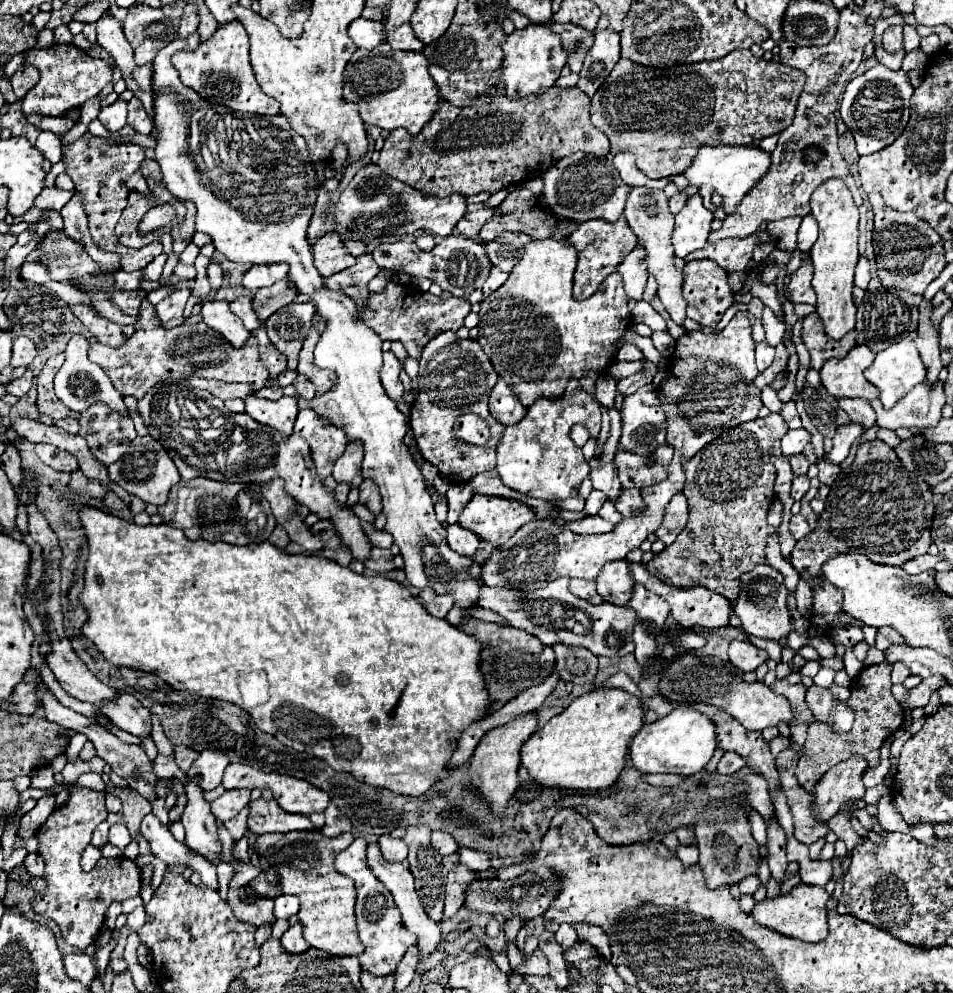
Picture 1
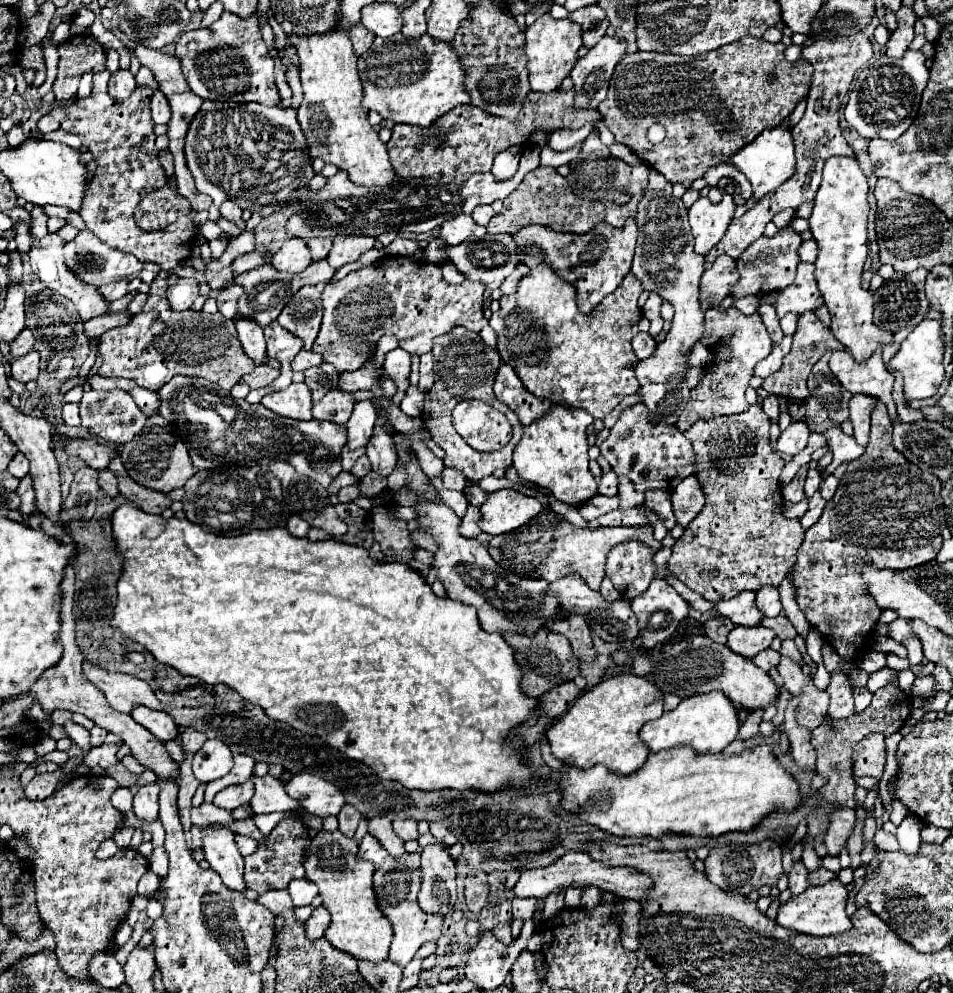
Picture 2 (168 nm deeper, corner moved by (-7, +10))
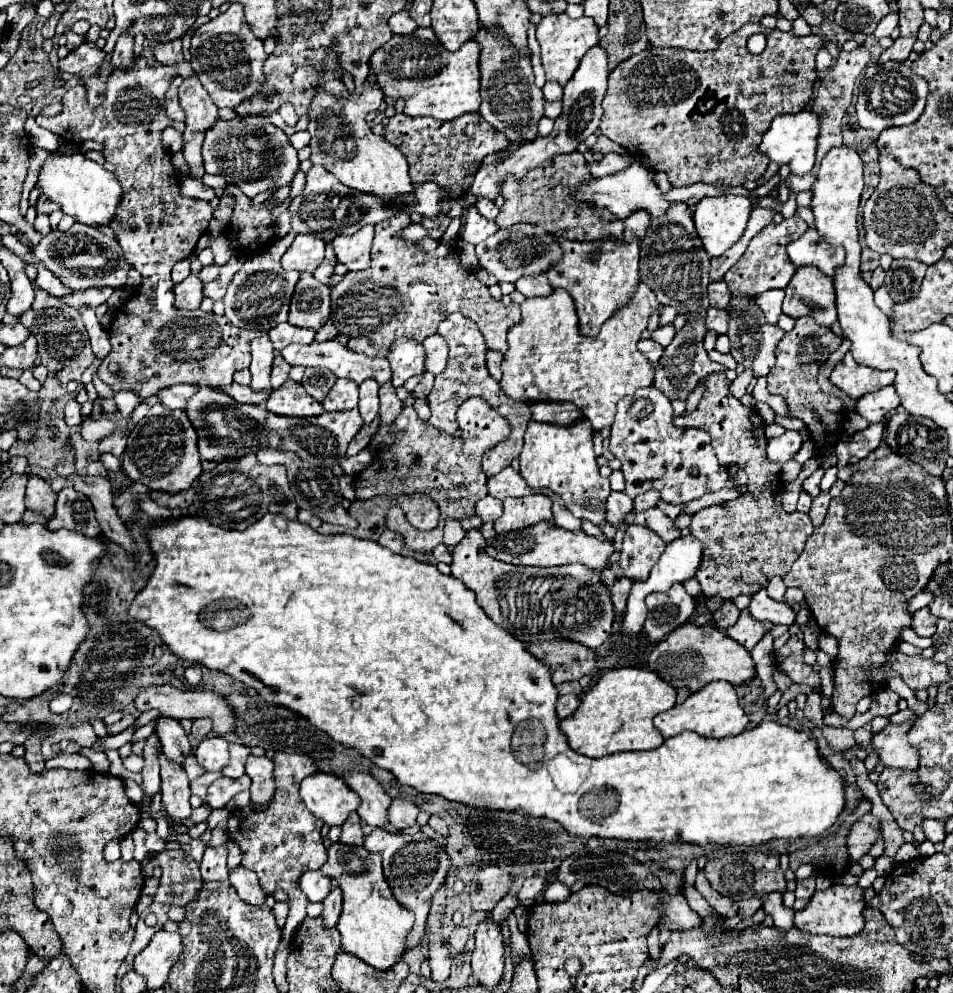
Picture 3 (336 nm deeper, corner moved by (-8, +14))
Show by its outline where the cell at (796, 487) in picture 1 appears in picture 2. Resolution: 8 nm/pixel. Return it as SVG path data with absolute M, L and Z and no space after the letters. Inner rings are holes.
M809 470L807 472L807 480L805 480L805 496L813 496L821 486L821 476L819 476L819 470Z

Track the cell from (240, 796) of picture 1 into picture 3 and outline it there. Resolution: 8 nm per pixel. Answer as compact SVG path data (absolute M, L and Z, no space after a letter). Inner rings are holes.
M244 774L244 776L240 776L240 778L220 776L220 778L208 788L206 804L208 804L210 808L224 808L232 796L236 796L238 792L248 790L248 788L250 788L250 778L248 778L248 774Z

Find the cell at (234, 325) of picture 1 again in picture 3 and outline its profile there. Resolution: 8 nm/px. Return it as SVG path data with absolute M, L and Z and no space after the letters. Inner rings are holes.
M262 334L260 338L252 340L252 382L250 388L254 392L270 392L270 370L272 370L272 360L274 360L274 346L268 338L268 334Z

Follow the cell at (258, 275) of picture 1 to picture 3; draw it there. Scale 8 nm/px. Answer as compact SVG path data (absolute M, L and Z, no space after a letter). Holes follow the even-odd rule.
M300 234L292 242L292 246L282 256L284 270L298 270L298 272L314 272L324 260L326 242L312 234Z

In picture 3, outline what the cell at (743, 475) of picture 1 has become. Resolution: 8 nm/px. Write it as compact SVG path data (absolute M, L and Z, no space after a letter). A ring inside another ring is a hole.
M724 372L708 374L698 382L698 386L702 384L704 394L694 412L684 414L686 401L671 401L673 423L679 427L708 430L712 434L720 462L724 466L738 466L748 474L748 492L732 502L702 508L694 514L690 524L690 532L696 534L700 542L704 542L704 558L696 574L704 596L720 596L730 600L740 594L756 594L758 590L766 588L774 576L786 576L794 560L802 554L814 526L808 514L788 514L782 508L782 468L780 464L766 458L764 420L758 416L758 412L754 408L742 406L742 402L730 394L730 382Z

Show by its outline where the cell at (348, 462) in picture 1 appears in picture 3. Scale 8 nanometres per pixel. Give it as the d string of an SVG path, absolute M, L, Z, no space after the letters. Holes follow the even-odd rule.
M368 378L360 384L360 404L358 404L358 408L360 408L360 414L362 414L366 424L372 422L378 414L378 408L380 408L378 406L378 388L380 386L374 378Z

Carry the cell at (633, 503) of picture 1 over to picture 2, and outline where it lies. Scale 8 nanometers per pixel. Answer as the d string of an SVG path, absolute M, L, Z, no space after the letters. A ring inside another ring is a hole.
M645 490L645 502L643 506L651 512L655 512L659 516L659 520L665 524L667 530L675 528L675 516L673 516L673 508L671 508L671 500L669 500L669 492L663 490Z

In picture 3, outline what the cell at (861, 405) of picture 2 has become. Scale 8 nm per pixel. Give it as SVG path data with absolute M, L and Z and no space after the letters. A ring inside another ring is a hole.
M894 386L880 388L878 392L866 394L864 398L860 398L860 402L856 402L858 414L862 418L866 418L870 424L884 420L898 406L900 406L900 398L898 398Z

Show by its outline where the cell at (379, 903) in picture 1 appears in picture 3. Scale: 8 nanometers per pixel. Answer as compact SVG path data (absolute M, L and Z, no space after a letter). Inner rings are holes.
M374 828L372 834L366 838L364 848L368 852L376 852L382 856L384 864L384 876L400 904L404 904L408 910L416 914L416 926L412 928L412 934L408 934L408 950L416 948L424 938L424 924L426 916L430 912L430 900L434 892L442 886L452 862L442 844L428 838L426 834L392 834L384 828Z

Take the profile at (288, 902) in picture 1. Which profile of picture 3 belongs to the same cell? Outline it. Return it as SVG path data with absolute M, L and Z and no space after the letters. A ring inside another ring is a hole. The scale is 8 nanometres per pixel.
M304 872L300 878L300 888L310 902L322 902L330 892L330 880L320 872Z

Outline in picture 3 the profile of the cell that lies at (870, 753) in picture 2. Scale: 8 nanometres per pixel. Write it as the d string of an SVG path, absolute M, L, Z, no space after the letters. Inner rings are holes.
M916 718L904 724L890 724L890 734L880 732L872 738L872 748L878 750L880 762L890 768L906 768L916 770L918 766L918 750L908 742L906 734L912 728Z

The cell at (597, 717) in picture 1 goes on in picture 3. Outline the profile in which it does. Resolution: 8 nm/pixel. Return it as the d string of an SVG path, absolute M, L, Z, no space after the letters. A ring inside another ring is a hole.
M646 668L608 670L590 690L584 692L580 708L560 722L572 750L584 756L602 758L614 752L638 750L648 752L664 742L654 726L654 716L676 704L676 688Z

